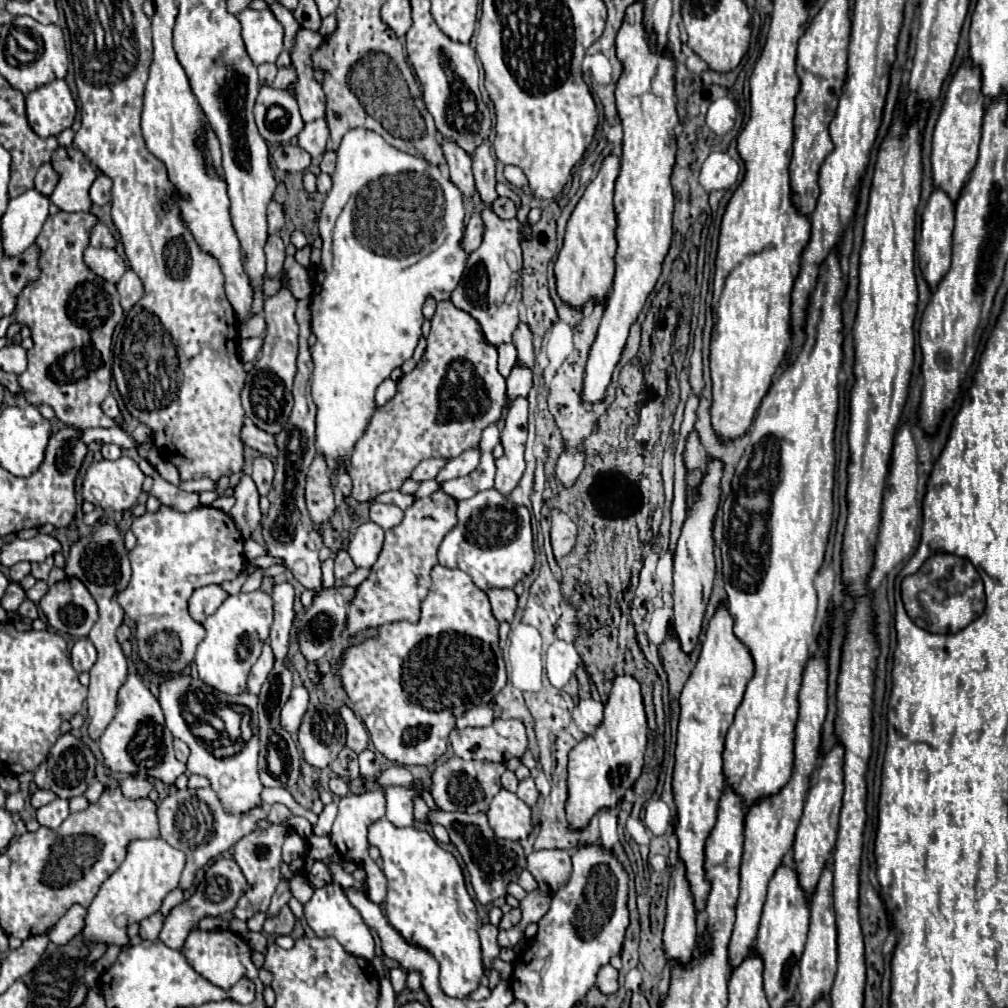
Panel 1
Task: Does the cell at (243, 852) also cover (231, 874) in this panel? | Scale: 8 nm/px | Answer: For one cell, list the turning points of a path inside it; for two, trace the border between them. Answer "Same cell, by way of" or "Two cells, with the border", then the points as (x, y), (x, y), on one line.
Two cells, with the border (230, 916), (238, 900), (247, 892), (248, 887), (246, 877), (242, 874), (240, 866), (231, 857)

